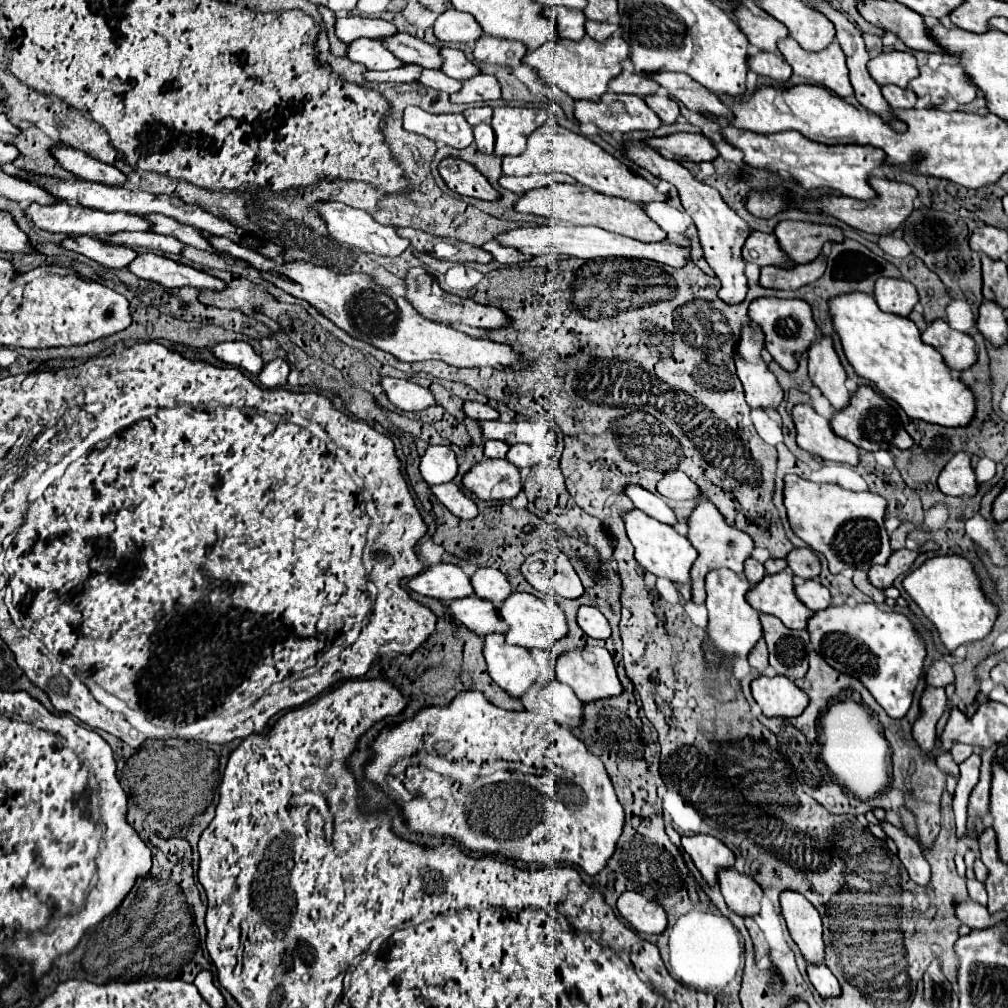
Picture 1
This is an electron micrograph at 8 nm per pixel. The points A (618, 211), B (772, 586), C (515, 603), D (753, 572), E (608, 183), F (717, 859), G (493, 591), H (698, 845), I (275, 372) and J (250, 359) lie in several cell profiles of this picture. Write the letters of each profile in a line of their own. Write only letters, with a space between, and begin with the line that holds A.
A
B
C
D
E
F H
G
I
J

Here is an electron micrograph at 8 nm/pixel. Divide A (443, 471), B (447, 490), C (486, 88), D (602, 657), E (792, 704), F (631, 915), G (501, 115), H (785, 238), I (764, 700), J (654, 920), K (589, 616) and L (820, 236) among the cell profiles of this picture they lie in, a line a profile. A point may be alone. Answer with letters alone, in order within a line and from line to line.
A
B
C
D
E I
F J
G
H L
K

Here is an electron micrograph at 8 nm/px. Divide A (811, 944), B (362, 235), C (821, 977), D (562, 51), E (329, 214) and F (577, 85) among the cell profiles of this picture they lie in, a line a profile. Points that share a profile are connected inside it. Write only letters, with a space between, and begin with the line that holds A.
A
B E
C
D F

